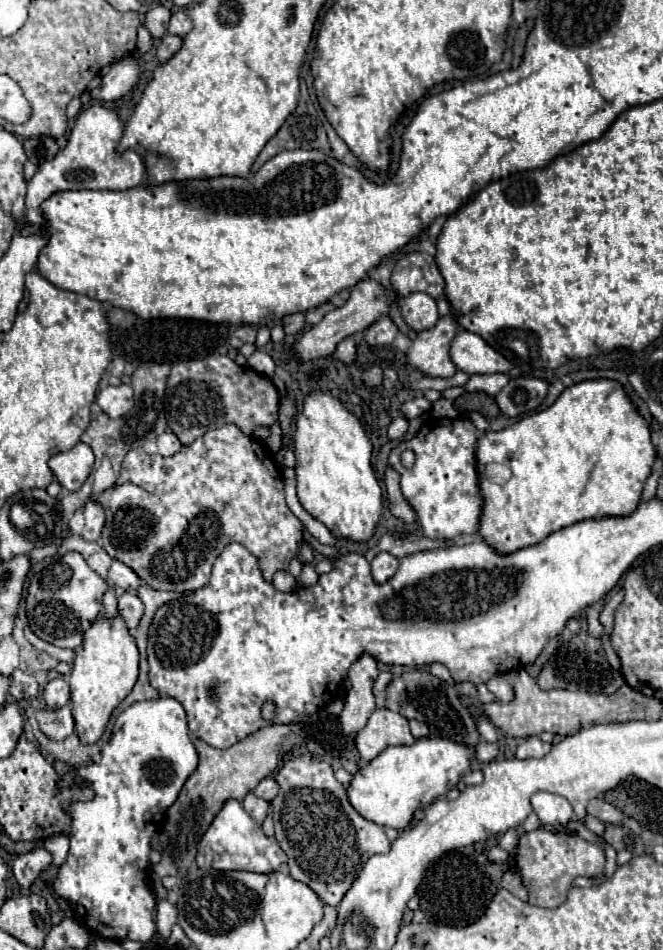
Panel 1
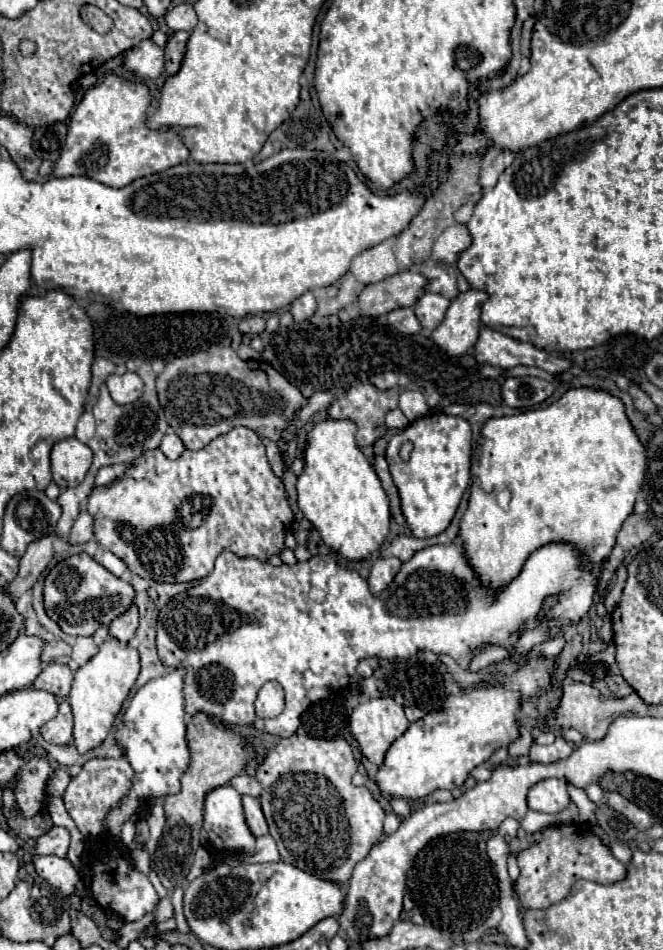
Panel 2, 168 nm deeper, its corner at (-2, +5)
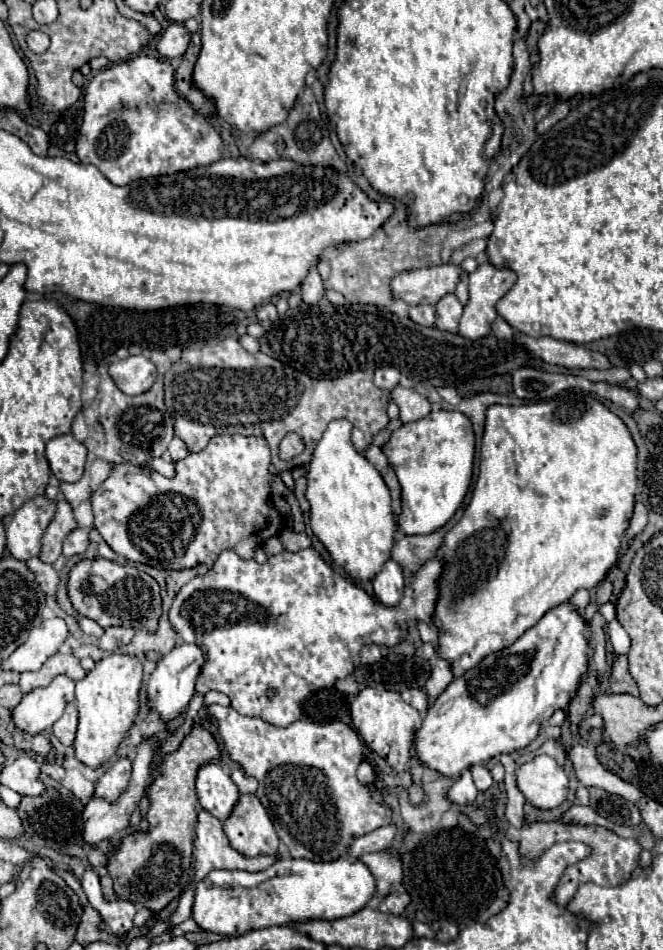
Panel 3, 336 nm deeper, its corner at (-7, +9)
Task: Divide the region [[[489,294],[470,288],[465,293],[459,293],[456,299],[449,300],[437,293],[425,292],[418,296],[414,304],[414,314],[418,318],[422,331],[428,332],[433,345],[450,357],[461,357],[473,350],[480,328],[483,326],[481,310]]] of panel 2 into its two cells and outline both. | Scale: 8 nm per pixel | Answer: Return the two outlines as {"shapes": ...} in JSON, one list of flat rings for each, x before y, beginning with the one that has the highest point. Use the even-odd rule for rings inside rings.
{"shapes":[[[470,288,451,300,444,320,428,332,433,345,450,357,461,357,473,350,483,326,481,310,489,294]],[[425,292,418,296,413,308,422,331,433,331,444,320,444,314,446,314,450,303,451,300,437,295,437,293]]]}

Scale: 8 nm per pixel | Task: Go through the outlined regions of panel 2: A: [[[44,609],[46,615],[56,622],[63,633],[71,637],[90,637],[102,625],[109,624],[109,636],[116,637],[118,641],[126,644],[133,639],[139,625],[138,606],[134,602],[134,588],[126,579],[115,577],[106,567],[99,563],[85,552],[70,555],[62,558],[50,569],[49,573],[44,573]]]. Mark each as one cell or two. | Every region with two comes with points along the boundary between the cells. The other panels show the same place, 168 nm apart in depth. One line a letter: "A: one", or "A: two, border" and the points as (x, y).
A: two, border (133, 604), (120, 614), (108, 623)

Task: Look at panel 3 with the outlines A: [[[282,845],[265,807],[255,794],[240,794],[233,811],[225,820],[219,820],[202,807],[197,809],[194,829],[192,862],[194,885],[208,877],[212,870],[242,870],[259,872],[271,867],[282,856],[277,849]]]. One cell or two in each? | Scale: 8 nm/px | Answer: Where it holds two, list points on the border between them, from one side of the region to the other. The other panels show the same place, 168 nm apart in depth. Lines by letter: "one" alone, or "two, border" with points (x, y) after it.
A: two, border (222, 820), (224, 837), (236, 852), (244, 856), (273, 855), (276, 858)

